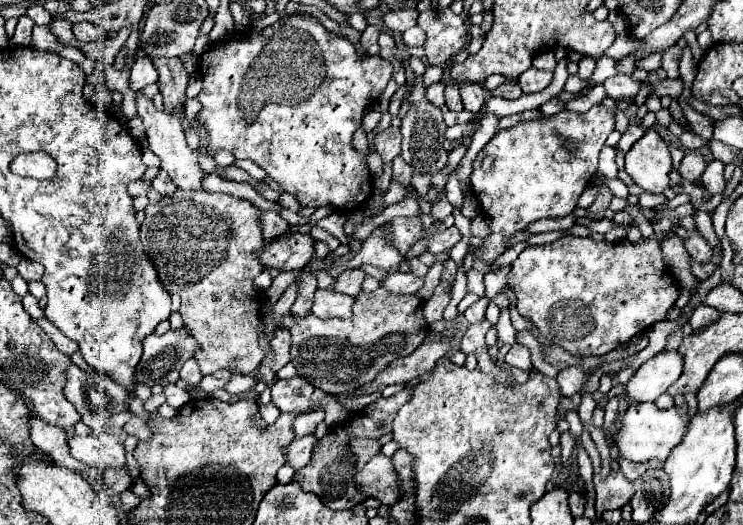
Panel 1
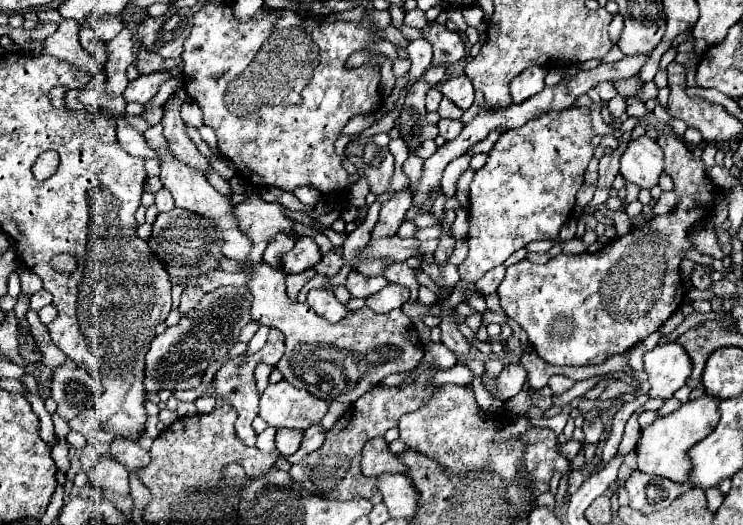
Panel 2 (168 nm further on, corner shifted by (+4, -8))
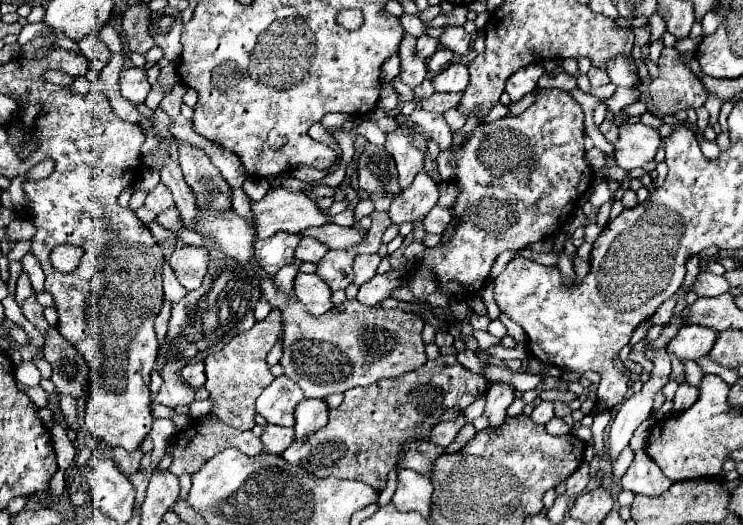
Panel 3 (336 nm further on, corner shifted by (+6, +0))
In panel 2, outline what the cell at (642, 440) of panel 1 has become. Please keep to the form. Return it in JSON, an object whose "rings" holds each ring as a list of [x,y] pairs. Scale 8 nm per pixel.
{"rings":[[[702,394],[698,400],[684,402],[676,412],[668,416],[660,416],[654,424],[642,428],[640,432],[640,438],[636,444],[638,470],[670,478],[678,484],[686,482],[690,472],[690,460],[686,456],[688,448],[692,448],[696,442],[706,438],[716,424],[718,424],[718,400],[710,398],[708,394]]]}

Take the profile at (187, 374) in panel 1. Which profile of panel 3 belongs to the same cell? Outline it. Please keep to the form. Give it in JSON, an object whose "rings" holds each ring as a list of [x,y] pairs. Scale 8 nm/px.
{"rings":[[[198,362],[198,364],[192,364],[192,366],[184,366],[180,370],[180,376],[182,380],[192,386],[192,388],[202,388],[204,382],[206,382],[206,374],[204,374],[204,362]]]}

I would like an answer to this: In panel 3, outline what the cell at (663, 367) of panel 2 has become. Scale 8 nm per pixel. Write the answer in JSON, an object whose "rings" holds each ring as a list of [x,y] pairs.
{"rings":[[[686,324],[678,330],[678,334],[668,342],[668,352],[676,354],[682,362],[684,360],[698,360],[700,356],[706,356],[714,342],[718,338],[718,332],[704,326]]]}

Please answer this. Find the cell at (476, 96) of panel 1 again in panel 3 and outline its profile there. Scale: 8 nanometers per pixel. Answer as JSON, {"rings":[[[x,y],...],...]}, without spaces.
{"rings":[[[450,64],[432,78],[436,92],[464,92],[468,86],[468,68],[464,64]]]}

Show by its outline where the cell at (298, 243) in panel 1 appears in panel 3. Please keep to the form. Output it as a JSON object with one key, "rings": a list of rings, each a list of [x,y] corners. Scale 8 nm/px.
{"rings":[[[302,238],[296,252],[294,252],[294,258],[302,260],[302,262],[318,264],[326,252],[328,252],[328,248],[322,242],[316,242],[314,238]]]}

